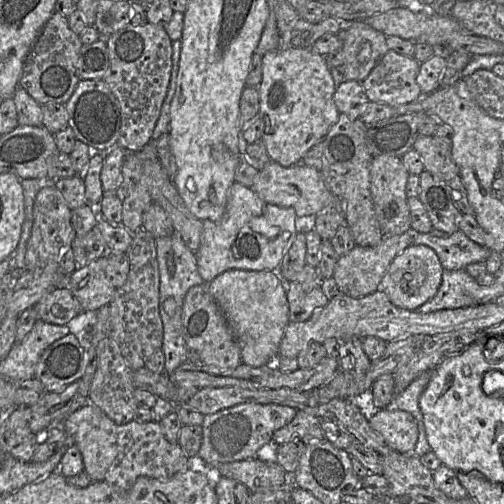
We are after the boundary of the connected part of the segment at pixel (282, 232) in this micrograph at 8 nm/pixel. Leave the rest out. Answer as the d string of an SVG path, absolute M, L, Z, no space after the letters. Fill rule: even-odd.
M234 181L221 219L203 220L201 243L195 255L205 283L229 269L269 270L279 275L283 256L297 235L296 217L294 208L267 203L253 189Z

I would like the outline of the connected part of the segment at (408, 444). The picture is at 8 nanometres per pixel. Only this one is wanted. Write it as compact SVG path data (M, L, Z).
M390 404L380 409L369 420L371 428L378 433L393 450L411 453L418 441L418 425L412 414L392 409Z

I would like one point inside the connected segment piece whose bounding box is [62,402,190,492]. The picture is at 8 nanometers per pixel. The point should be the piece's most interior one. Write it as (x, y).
(117, 454)

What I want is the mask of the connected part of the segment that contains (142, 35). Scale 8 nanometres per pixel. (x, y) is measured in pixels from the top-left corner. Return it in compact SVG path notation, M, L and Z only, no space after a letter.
M149 22L145 25L130 23L104 38L109 57L109 68L104 81L116 97L121 110L117 145L127 151L137 151L153 140L152 133L160 116L170 82L172 40L164 27Z

